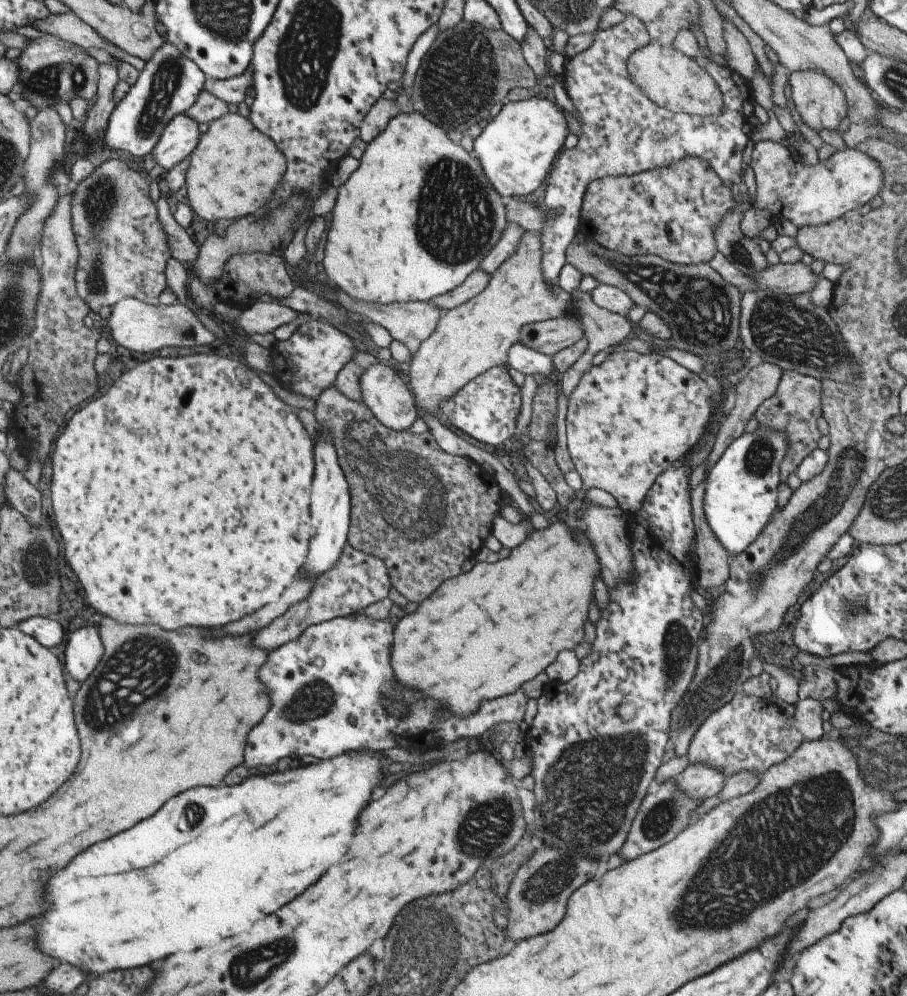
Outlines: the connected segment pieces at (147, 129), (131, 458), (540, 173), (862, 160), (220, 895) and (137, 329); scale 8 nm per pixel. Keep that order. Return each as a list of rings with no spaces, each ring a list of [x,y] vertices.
[[[163,42],[144,62],[143,69],[129,85],[125,96],[115,103],[103,128],[103,136],[99,138],[101,148],[124,150],[138,158],[149,156],[169,120],[187,112],[197,100],[197,95],[203,90],[203,82],[205,76],[193,60],[183,56],[169,42]]]
[[[195,354],[195,356],[183,356],[183,358],[151,358],[124,372],[123,376],[111,388],[106,388],[103,393],[97,394],[97,398],[93,398],[91,402],[87,402],[85,406],[76,410],[64,424],[63,432],[59,433],[55,438],[55,444],[53,444],[49,452],[52,466],[49,488],[51,493],[49,496],[53,511],[53,522],[55,522],[57,530],[59,530],[61,540],[63,540],[63,550],[65,550],[63,556],[69,562],[69,568],[71,568],[75,576],[77,576],[77,580],[81,583],[87,602],[99,614],[103,614],[104,617],[109,616],[109,618],[117,620],[119,624],[121,622],[133,625],[157,624],[163,630],[179,630],[179,628],[185,628],[185,626],[191,626],[191,628],[217,628],[217,626],[233,622],[233,620],[237,620],[237,618],[241,618],[245,614],[251,614],[251,612],[255,612],[257,608],[261,608],[261,606],[265,606],[267,603],[275,602],[281,596],[283,590],[294,581],[300,566],[303,564],[303,560],[305,560],[307,545],[309,544],[309,528],[311,528],[309,493],[314,473],[312,442],[297,418],[296,410],[285,404],[285,401],[281,400],[279,396],[275,396],[275,392],[269,388],[269,384],[265,384],[257,376],[257,373],[253,368],[249,368],[247,364],[242,364],[237,360],[218,356],[217,354]]]
[[[532,96],[523,101],[508,101],[485,128],[481,129],[481,134],[473,140],[471,154],[476,157],[483,174],[499,196],[527,196],[537,186],[541,186],[556,159],[555,155],[564,148],[563,140],[569,128],[568,118],[567,113],[552,98],[539,99]]]
[[[759,140],[753,145],[749,168],[751,168],[756,184],[754,206],[763,208],[771,214],[772,225],[787,220],[797,229],[802,226],[827,224],[831,220],[837,220],[848,210],[856,210],[869,202],[883,188],[883,168],[875,160],[871,160],[871,156],[865,156],[857,148],[834,151],[823,162],[818,161],[813,166],[803,166],[800,154],[790,146],[781,142]]]
[[[359,748],[355,752],[346,751],[341,756],[335,756],[331,760],[327,758],[317,764],[309,764],[305,768],[299,766],[295,770],[275,772],[275,774],[267,774],[267,776],[251,776],[237,786],[219,784],[215,788],[191,788],[191,790],[181,792],[179,796],[167,800],[167,804],[163,804],[163,808],[159,808],[159,812],[155,812],[155,816],[131,826],[125,832],[119,832],[117,836],[111,836],[99,844],[93,844],[91,848],[87,848],[79,856],[75,856],[65,868],[53,872],[49,876],[49,880],[43,886],[43,900],[47,900],[47,904],[51,904],[51,908],[45,914],[29,920],[33,932],[37,932],[35,948],[39,948],[39,952],[43,952],[55,960],[71,964],[81,972],[87,972],[89,977],[101,976],[105,972],[147,966],[155,960],[175,954],[177,950],[193,952],[203,946],[213,946],[219,940],[223,940],[225,936],[233,936],[233,934],[239,934],[239,932],[251,928],[251,924],[255,920],[275,912],[279,906],[283,906],[285,902],[295,898],[299,892],[303,892],[311,882],[315,882],[319,878],[319,874],[335,860],[335,856],[341,856],[345,852],[345,848],[349,846],[351,834],[357,826],[355,818],[359,816],[361,808],[367,804],[367,800],[371,796],[371,788],[373,788],[373,784],[377,784],[379,770],[383,766],[387,766],[387,762],[379,760],[379,754],[381,754],[379,750],[371,752],[367,748]]]
[[[121,298],[111,306],[111,314],[105,321],[109,326],[111,338],[131,352],[151,354],[160,348],[189,348],[191,344],[211,344],[215,340],[212,332],[205,329],[201,319],[197,318],[189,307],[181,303],[151,306],[133,298]]]

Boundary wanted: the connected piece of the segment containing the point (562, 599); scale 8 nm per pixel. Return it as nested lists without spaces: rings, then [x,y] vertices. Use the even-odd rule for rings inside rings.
[[[561,521],[548,523],[542,530],[534,529],[531,526],[529,536],[521,544],[512,548],[506,558],[497,560],[494,563],[472,559],[473,564],[468,572],[445,580],[431,596],[427,596],[427,600],[420,602],[419,606],[411,614],[405,614],[393,625],[393,640],[391,640],[389,661],[395,682],[401,684],[405,690],[417,690],[417,692],[437,700],[441,704],[441,708],[445,708],[447,712],[455,712],[455,716],[467,716],[467,714],[473,714],[483,700],[491,700],[515,692],[524,682],[535,678],[539,672],[543,672],[544,668],[549,666],[562,650],[573,651],[573,648],[581,642],[581,636],[583,636],[581,624],[585,622],[587,604],[591,600],[593,576],[597,574],[597,568],[599,568],[597,558],[595,558],[591,546],[589,546],[589,542],[583,538],[583,532],[584,528],[573,532]]]

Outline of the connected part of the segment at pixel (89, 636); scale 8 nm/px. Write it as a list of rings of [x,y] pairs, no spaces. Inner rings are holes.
[[[81,627],[67,636],[64,642],[63,670],[73,680],[83,682],[95,670],[103,656],[103,646],[98,629]]]

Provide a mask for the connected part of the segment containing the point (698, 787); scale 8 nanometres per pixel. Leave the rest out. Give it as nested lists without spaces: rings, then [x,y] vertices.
[[[688,764],[680,776],[674,779],[675,788],[697,802],[717,795],[723,788],[723,782],[725,777],[719,770],[703,764]]]

